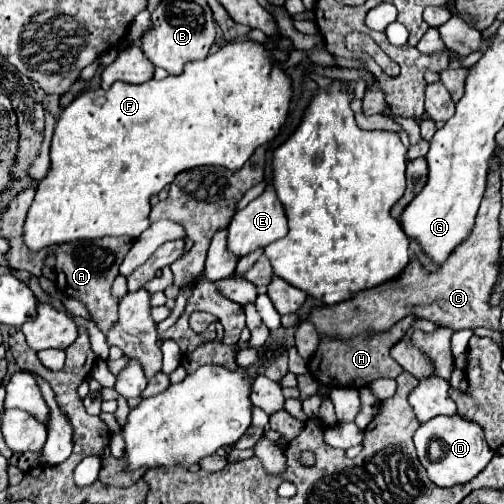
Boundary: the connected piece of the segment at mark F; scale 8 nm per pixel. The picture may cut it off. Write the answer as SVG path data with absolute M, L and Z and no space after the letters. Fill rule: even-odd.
M235 40L235 42L227 42L225 46L221 46L217 52L209 54L203 60L197 62L187 62L185 64L185 72L179 76L167 76L165 80L149 80L145 84L125 84L125 82L115 82L111 86L111 90L85 90L81 96L77 96L61 114L61 118L57 120L55 126L55 134L53 134L53 142L51 142L51 172L47 174L47 178L43 182L39 182L37 186L37 194L35 200L29 208L27 214L27 222L25 222L25 230L23 230L23 238L25 244L31 250L41 250L41 248L49 248L53 244L61 244L61 242L73 242L73 240L89 240L89 238L101 238L101 236L129 236L129 238L139 238L147 228L149 228L149 198L157 192L161 192L165 188L165 184L171 184L173 178L179 172L191 170L191 168L199 168L199 166L223 166L229 170L239 170L251 156L253 152L263 146L265 142L271 142L281 126L287 120L289 114L289 102L291 102L293 90L291 90L291 78L285 74L285 70L273 60L273 56L269 54L269 50L259 44L259 42L251 42L251 40Z

